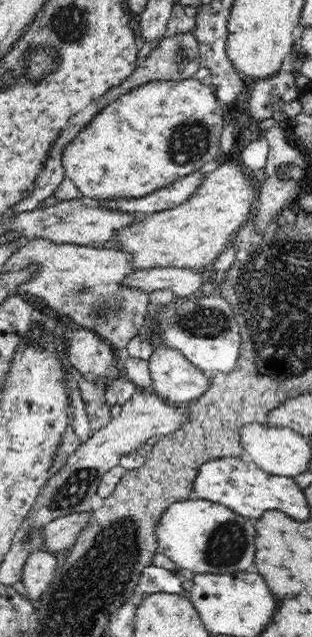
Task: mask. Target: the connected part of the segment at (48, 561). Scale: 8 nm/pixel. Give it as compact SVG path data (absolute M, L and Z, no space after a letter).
M40 550L27 556L23 564L22 580L31 599L41 597L50 586L60 565L61 556Z

